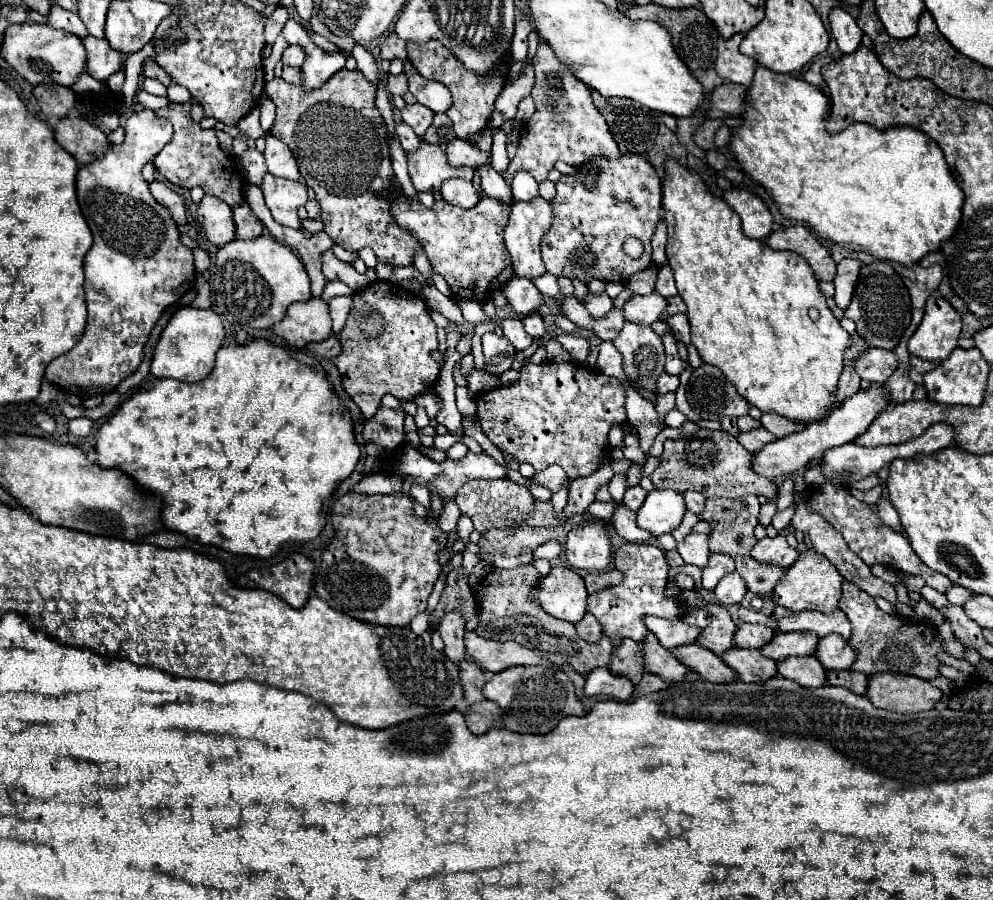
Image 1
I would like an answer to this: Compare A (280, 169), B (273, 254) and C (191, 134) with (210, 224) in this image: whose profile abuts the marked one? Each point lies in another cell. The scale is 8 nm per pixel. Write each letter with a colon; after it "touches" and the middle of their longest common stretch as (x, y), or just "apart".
A: apart
B: touches (227, 242)
C: touches (219, 198)

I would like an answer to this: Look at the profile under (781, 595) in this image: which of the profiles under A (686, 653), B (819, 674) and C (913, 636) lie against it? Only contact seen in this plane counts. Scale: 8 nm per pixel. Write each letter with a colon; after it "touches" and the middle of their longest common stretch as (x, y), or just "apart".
A: apart
B: apart
C: touches (840, 594)

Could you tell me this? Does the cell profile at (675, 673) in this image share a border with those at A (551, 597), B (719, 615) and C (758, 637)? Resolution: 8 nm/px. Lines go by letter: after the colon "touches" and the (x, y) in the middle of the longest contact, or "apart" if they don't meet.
A: apart
B: apart
C: apart

